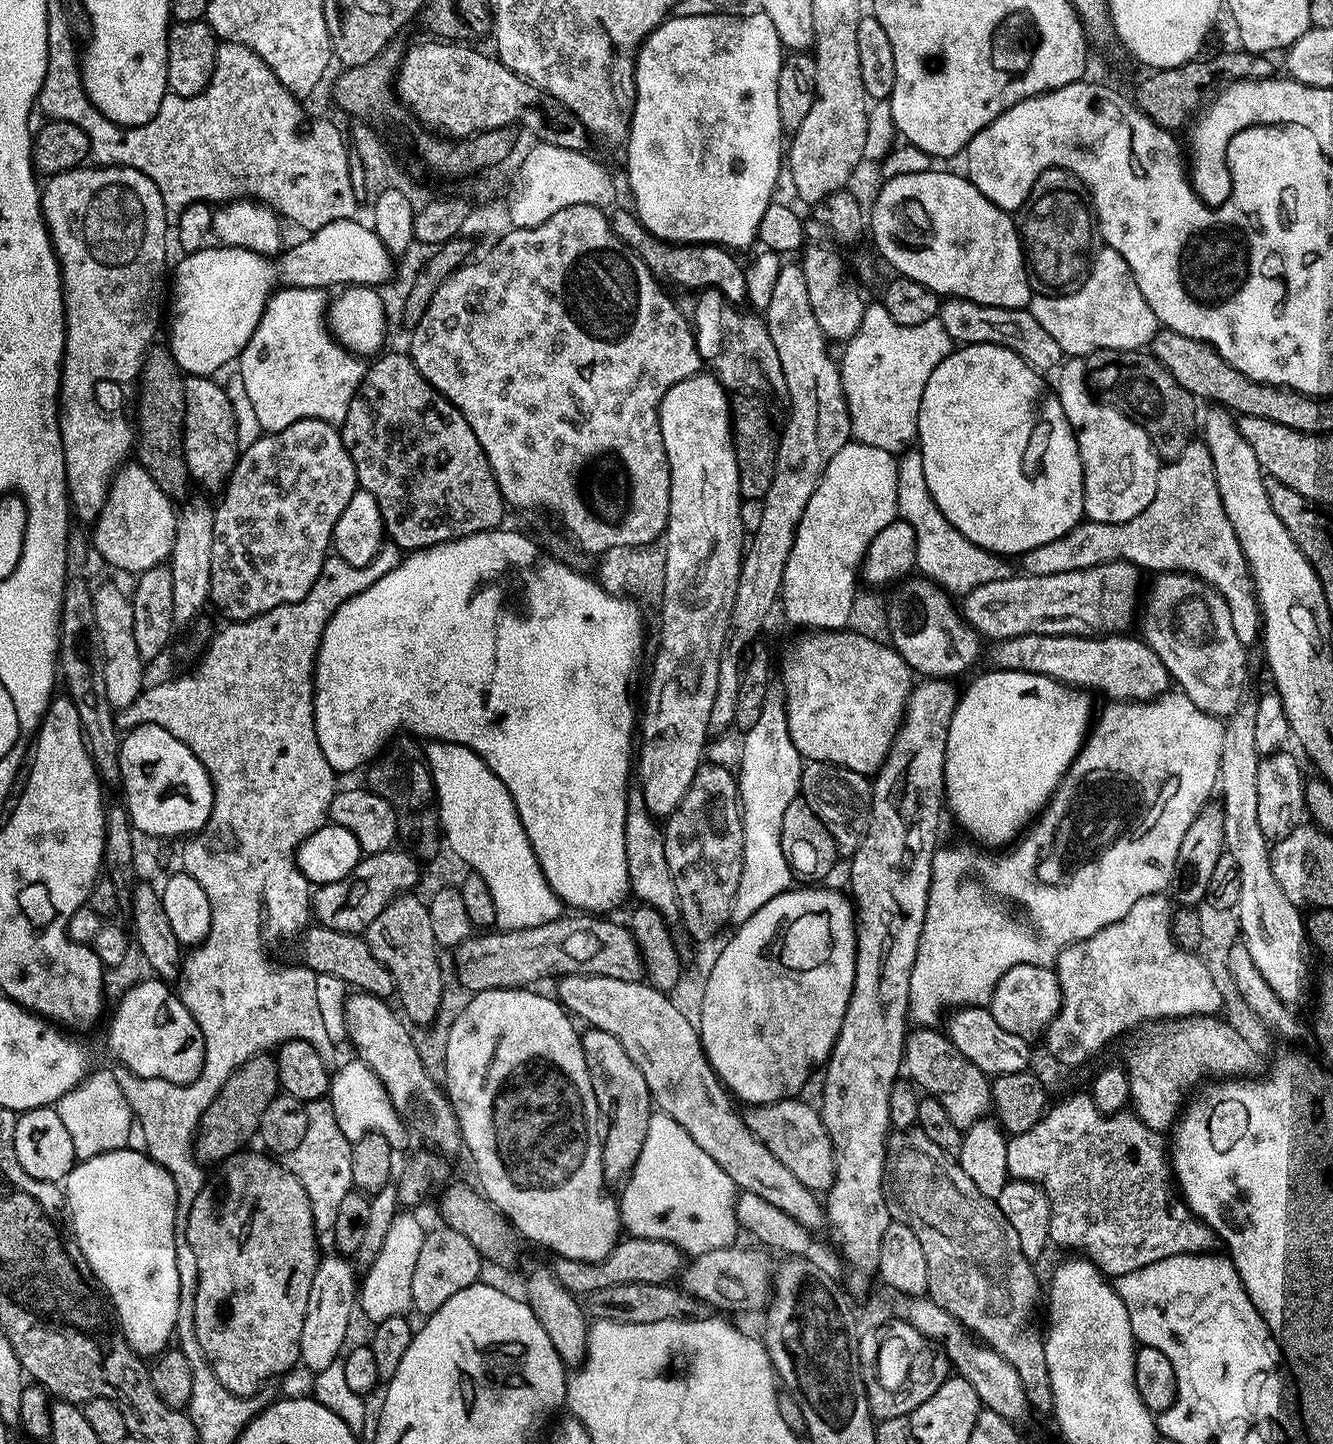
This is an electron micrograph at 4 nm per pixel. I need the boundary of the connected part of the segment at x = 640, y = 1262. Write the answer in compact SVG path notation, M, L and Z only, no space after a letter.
M625 1235L617 1240L614 1250L598 1262L582 1262L565 1256L555 1262L554 1271L562 1286L577 1298L587 1298L598 1290L606 1290L606 1286L626 1286L626 1282L666 1284L675 1281L686 1263L686 1256L665 1240Z

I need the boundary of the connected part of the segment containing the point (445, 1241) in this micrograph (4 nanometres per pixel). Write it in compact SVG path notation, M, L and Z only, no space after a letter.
M439 1226L440 1228L436 1228L427 1233L424 1237L424 1241L422 1242L422 1251L418 1253L418 1263L414 1266L414 1279L410 1282L410 1294L412 1295L412 1306L413 1309L418 1313L421 1312L421 1317L427 1318L434 1314L434 1310L439 1310L441 1306L453 1295L458 1294L458 1290L466 1290L466 1286L470 1286L471 1284L477 1283L481 1279L480 1276L480 1267L482 1267L482 1261L480 1259L480 1255L478 1254L478 1250L474 1250L474 1246L470 1246L470 1241L466 1239L463 1234L458 1234L458 1230L454 1230L453 1228L447 1226Z

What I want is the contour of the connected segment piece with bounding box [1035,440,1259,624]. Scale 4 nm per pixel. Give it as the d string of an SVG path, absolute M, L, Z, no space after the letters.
M1190 440L1175 459L1159 467L1155 478L1154 496L1150 504L1134 518L1122 523L1084 520L1060 538L1042 545L1042 550L1038 550L1038 573L1035 576L1045 577L1046 574L1088 569L1090 566L1112 560L1130 561L1146 572L1147 570L1157 573L1184 571L1194 574L1212 585L1225 598L1230 610L1230 618L1235 624L1242 624L1242 622L1254 624L1259 621L1259 607L1252 587L1251 573L1247 569L1247 560L1242 554L1241 544L1238 542L1237 535L1234 534L1230 520L1225 516L1212 460L1203 441Z

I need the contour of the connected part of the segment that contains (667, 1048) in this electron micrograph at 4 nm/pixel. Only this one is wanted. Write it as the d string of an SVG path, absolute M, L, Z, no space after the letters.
M564 974L555 984L555 999L569 1013L580 1015L585 1025L606 1030L620 1039L626 1054L630 1054L638 1070L642 1070L653 1105L674 1118L674 1122L730 1174L740 1192L749 1192L765 1204L778 1206L778 1210L790 1214L803 1228L825 1227L826 1208L821 1197L802 1186L802 1182L798 1182L798 1178L794 1178L794 1174L790 1174L748 1129L733 1097L706 1058L697 1025L693 1021L691 1024L687 1014L674 1001L668 1000L672 998L640 980L622 982L618 978Z

